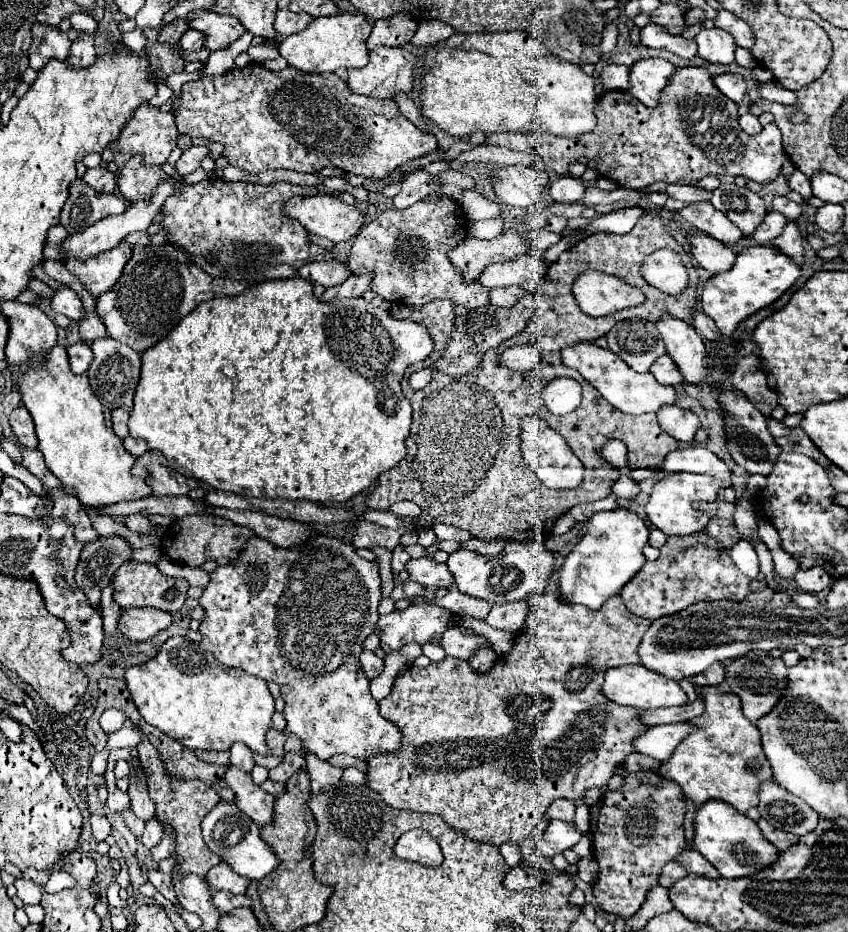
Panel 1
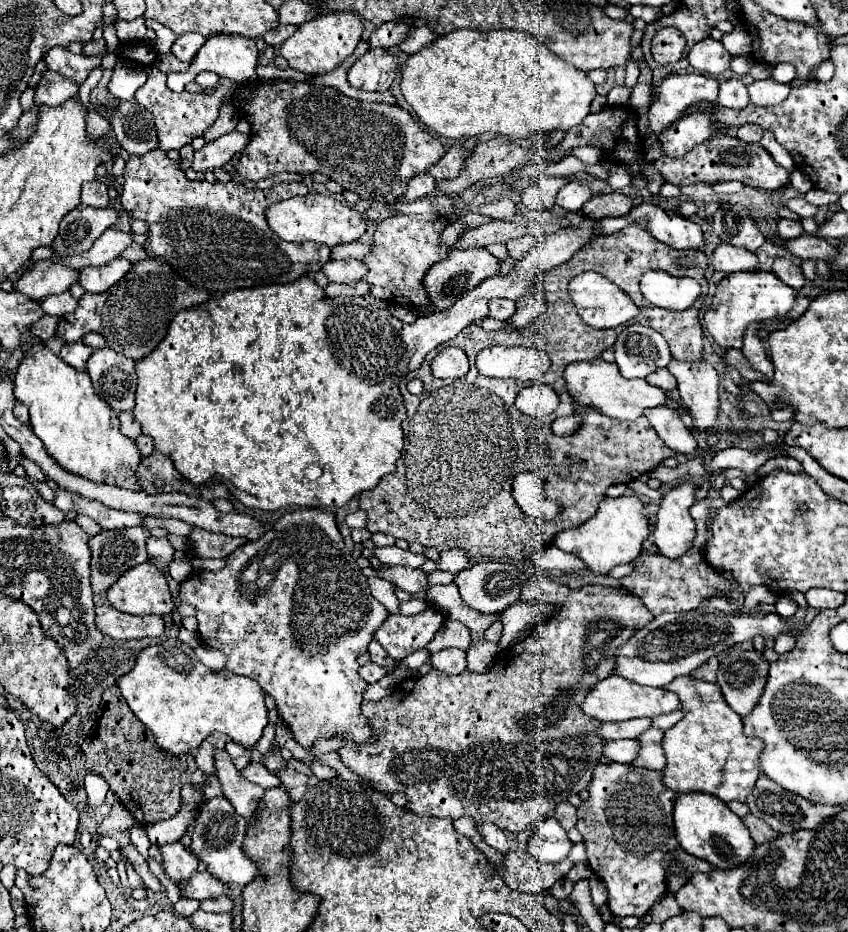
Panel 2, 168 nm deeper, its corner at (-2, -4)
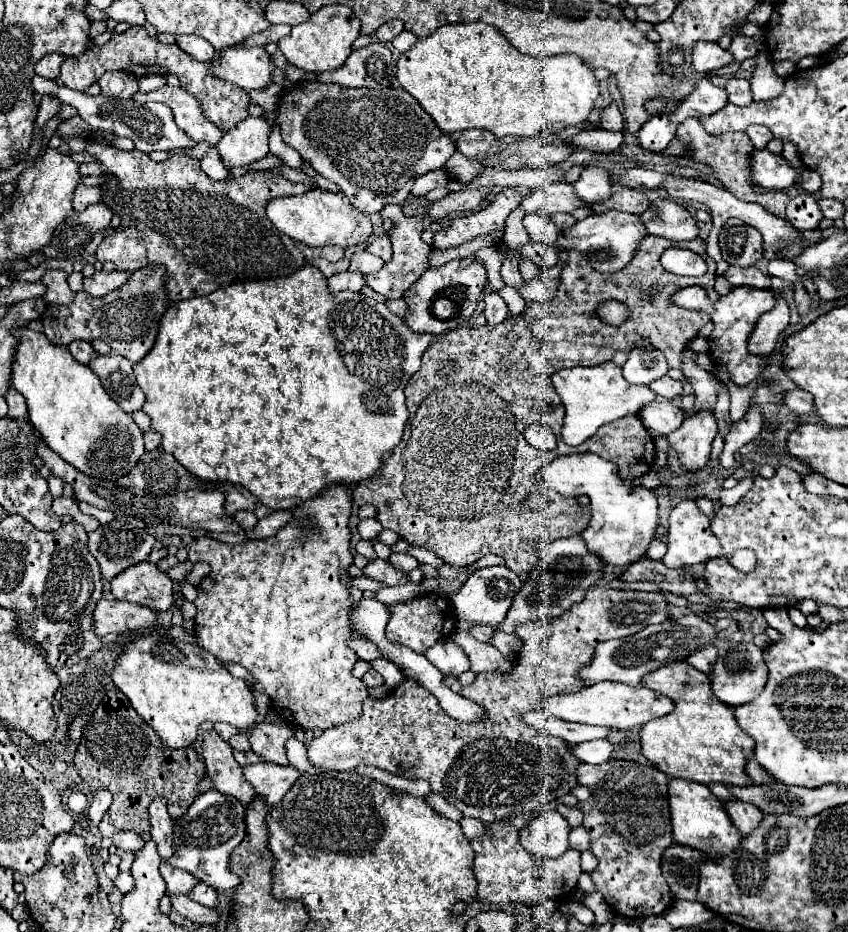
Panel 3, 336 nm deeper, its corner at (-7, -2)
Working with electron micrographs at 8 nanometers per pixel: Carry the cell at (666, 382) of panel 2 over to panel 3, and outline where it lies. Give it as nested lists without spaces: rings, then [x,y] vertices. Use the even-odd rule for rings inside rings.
[[[662,376],[662,378],[658,378],[656,382],[652,382],[650,388],[652,388],[656,394],[672,400],[672,398],[680,396],[680,392],[682,392],[682,382],[672,380],[670,376]]]

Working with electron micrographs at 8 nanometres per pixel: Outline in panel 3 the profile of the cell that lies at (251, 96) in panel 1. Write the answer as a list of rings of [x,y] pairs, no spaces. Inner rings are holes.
[[[298,82],[284,88],[280,94],[278,124],[282,128],[284,144],[298,150],[304,162],[308,162],[320,176],[338,184],[344,196],[362,214],[380,212],[386,204],[404,204],[414,180],[430,170],[442,170],[456,152],[454,142],[438,130],[432,118],[402,88],[368,90],[344,88],[340,84]]]

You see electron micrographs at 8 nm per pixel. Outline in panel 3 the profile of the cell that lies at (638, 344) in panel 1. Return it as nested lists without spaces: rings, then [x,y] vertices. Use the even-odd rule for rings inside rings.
[[[638,342],[628,352],[628,360],[622,366],[624,378],[632,384],[650,384],[668,372],[668,362],[662,350],[656,350],[648,342]]]

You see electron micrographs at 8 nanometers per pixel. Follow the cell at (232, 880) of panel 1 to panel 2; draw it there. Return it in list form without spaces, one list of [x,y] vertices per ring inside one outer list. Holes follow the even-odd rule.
[[[199,870],[195,876],[191,876],[191,880],[187,880],[187,884],[179,884],[179,894],[181,898],[205,900],[227,894],[227,886],[219,884],[217,878],[211,878],[207,870]]]

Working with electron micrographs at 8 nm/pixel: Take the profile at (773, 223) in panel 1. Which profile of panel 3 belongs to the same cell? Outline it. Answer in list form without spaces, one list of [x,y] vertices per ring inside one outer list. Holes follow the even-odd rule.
[[[808,192],[798,194],[790,200],[786,208],[786,218],[798,228],[798,230],[816,230],[818,222],[822,220],[820,208],[816,206],[816,198]]]

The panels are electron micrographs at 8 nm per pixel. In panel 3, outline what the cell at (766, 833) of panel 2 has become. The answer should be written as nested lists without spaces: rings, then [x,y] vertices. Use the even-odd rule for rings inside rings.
[[[740,800],[728,802],[726,804],[726,810],[728,810],[728,816],[732,818],[734,826],[742,834],[752,834],[760,826],[760,822],[764,818],[764,814],[760,814],[760,810],[756,810],[756,806],[746,804],[746,802],[740,802]]]

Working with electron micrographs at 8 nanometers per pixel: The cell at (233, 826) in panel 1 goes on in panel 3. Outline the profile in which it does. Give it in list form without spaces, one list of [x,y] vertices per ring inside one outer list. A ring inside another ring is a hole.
[[[208,790],[200,794],[188,808],[184,818],[174,820],[174,866],[188,870],[200,882],[216,888],[230,890],[240,884],[240,878],[230,870],[230,854],[246,834],[246,808],[232,796]]]

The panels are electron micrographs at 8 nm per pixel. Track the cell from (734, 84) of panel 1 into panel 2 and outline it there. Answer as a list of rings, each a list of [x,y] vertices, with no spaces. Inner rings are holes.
[[[725,80],[719,84],[719,98],[717,102],[721,106],[727,106],[727,108],[733,108],[733,110],[741,110],[749,104],[749,94],[747,94],[747,88],[741,80]]]

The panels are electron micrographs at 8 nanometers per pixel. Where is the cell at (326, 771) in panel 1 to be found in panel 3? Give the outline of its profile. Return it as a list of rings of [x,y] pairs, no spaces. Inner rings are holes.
[[[260,762],[260,764],[250,764],[244,766],[244,776],[246,780],[256,788],[258,796],[266,800],[268,806],[274,806],[282,802],[284,794],[298,782],[302,776],[294,766],[278,766],[270,762]]]

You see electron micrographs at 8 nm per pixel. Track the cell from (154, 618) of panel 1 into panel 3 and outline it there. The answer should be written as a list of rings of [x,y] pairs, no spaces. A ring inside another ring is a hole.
[[[102,598],[94,610],[94,626],[98,636],[106,636],[110,632],[136,632],[156,626],[156,612],[140,604]]]

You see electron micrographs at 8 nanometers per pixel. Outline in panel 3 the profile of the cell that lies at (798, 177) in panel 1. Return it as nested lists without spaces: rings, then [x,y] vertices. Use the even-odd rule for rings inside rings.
[[[806,170],[806,172],[802,174],[800,186],[802,186],[806,192],[816,194],[816,192],[820,190],[820,174],[816,174],[816,172],[812,172],[812,170]]]

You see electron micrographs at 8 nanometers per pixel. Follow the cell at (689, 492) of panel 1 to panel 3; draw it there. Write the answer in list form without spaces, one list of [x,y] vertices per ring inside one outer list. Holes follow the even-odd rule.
[[[682,498],[674,510],[670,512],[670,526],[668,526],[668,552],[662,562],[668,568],[684,568],[698,562],[706,562],[708,558],[720,556],[720,544],[716,536],[710,532],[710,518],[704,516],[692,498]]]

